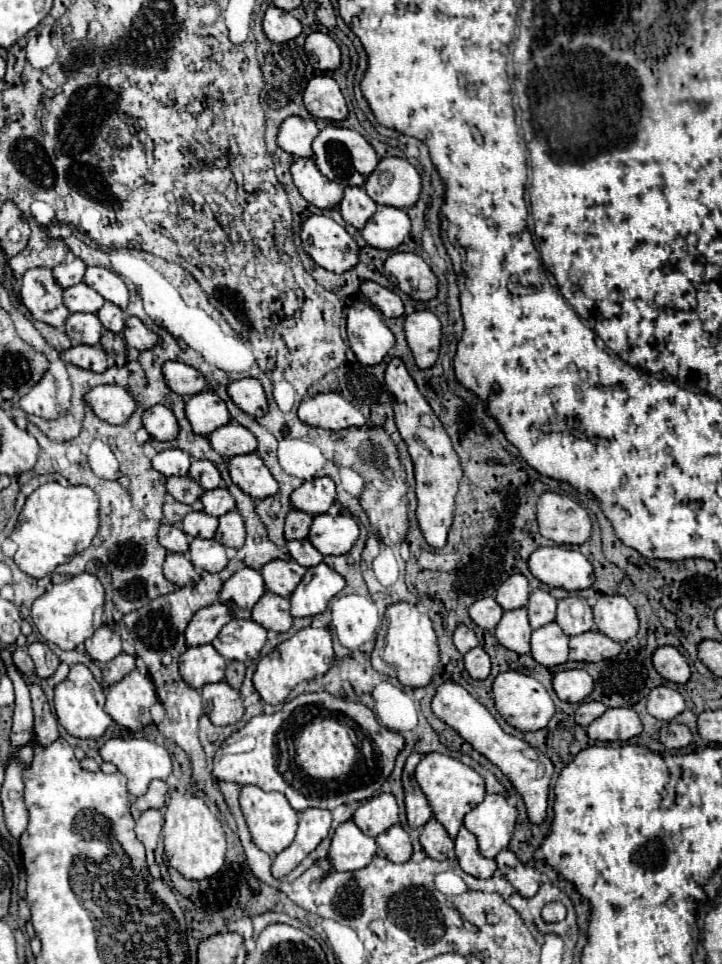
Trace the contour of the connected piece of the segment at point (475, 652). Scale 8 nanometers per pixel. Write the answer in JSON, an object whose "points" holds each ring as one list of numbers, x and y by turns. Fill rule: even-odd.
{"points":[[475,647,465,655,465,669,473,679,487,679,491,671,491,659,483,647]]}

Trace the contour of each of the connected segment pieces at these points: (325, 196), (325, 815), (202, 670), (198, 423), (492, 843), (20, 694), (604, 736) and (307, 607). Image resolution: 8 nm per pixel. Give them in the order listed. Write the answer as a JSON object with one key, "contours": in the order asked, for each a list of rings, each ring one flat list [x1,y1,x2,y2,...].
{"contours":[[[295,159,291,165,291,177,301,195,319,209,337,209,343,199,343,189,319,173,313,159]],[[305,809,299,813,299,829,295,841,273,861,273,877,281,879,291,873,327,835,333,823,329,809]],[[209,645,187,647,179,657,179,673,191,687,203,687,205,683,215,683,225,677,227,661,219,651]],[[209,389,193,395,185,403,185,413,197,435,211,435,217,427,223,427,231,421,225,401,217,399,217,393]],[[485,795,483,803,465,815,465,827,477,837,479,853,483,857,495,857,501,849,509,847,511,837,513,837,513,829,517,823,517,815,519,815,517,807,509,805,503,795]],[[3,647,1,657,7,669,7,675,11,677,15,685,15,715,13,715,13,731,11,731,11,749,23,747,29,743,31,731,33,731,33,709,31,709,31,695,27,689,27,683,23,681,23,675,15,669,11,661,11,653]],[[607,709,587,727,587,735,595,741,629,741,643,731,643,723,633,709]],[[319,563,315,567,309,567,303,575,301,583,291,595,291,615,293,617,313,617,327,609,329,601,347,585,343,577,327,567,325,563]]]}

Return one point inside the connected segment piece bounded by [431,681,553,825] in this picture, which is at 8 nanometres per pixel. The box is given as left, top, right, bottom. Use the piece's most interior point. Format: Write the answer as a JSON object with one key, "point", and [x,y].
{"point":[530,770]}

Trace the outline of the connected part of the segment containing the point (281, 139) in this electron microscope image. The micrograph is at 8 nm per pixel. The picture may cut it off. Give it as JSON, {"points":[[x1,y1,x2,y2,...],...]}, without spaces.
{"points":[[293,115,281,123,277,143,293,157,313,157,315,153,311,153,311,141,315,141,315,133,319,133,319,129,313,119]]}

